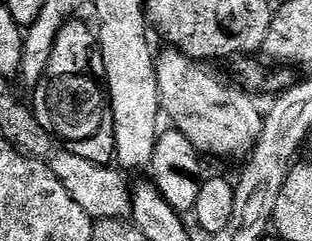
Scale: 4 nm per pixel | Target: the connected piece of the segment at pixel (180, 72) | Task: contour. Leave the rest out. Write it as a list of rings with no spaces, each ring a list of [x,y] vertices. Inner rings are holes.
[[[166,48],[163,54],[159,53],[156,58],[158,67],[158,101],[161,109],[171,118],[173,129],[179,130],[200,152],[206,150],[215,154],[218,158],[241,158],[245,159],[258,142],[263,124],[263,111],[258,111],[258,106],[253,97],[247,91],[237,85],[225,82],[217,78],[210,70],[205,70],[205,65],[199,64],[195,59],[175,48]]]

